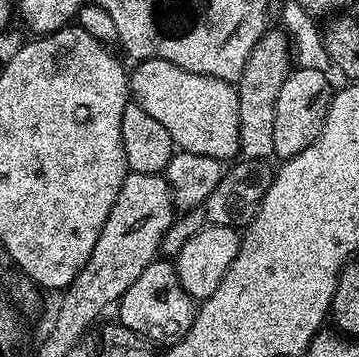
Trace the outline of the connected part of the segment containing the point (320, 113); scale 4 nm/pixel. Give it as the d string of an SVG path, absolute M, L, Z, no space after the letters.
M315 68L290 69L287 80L283 80L283 89L279 91L279 100L275 100L275 128L273 129L273 152L278 159L293 158L303 148L311 148L323 132L329 101L335 90L329 87L330 75Z

